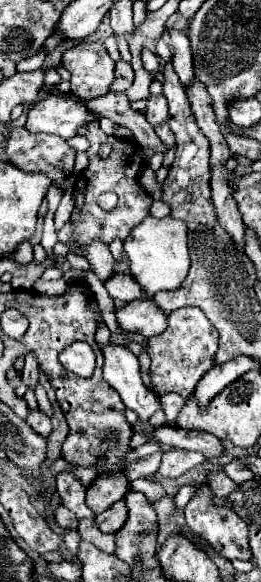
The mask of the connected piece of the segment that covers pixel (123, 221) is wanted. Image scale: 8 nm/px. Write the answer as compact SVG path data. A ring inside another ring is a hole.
M88 124L86 128L82 128L82 132L78 132L82 136L86 136L90 140L90 148L88 148L88 156L90 156L90 166L80 174L78 182L76 182L76 190L74 190L74 200L76 200L76 208L72 212L72 222L74 222L74 234L78 234L80 244L86 244L86 240L94 240L100 238L102 242L112 242L114 238L126 238L128 232L134 230L134 226L138 226L138 222L142 222L148 216L148 208L152 204L152 198L140 198L140 186L136 182L138 172L142 170L142 148L140 144L136 144L134 140L114 140L112 136L106 136L98 124ZM102 144L110 144L112 152L108 158L100 158L100 146ZM104 192L114 192L118 194L118 206L112 210L104 210L102 206L98 206L98 196Z

